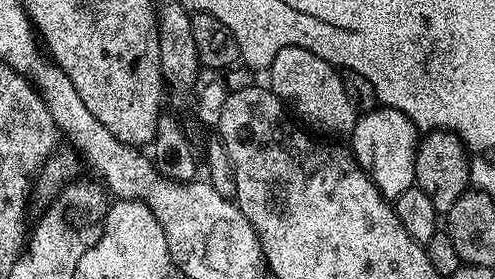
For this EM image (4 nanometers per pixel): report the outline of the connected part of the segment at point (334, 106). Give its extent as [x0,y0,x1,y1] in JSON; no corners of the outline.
[268,48,360,133]

